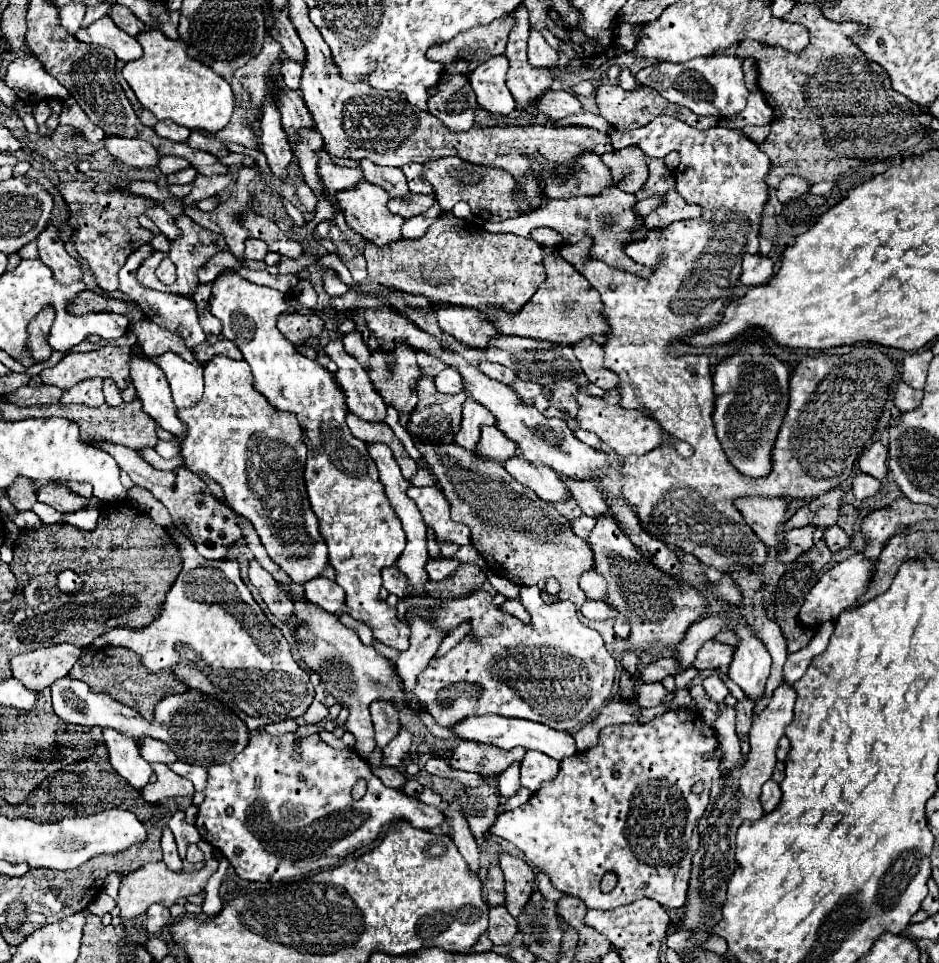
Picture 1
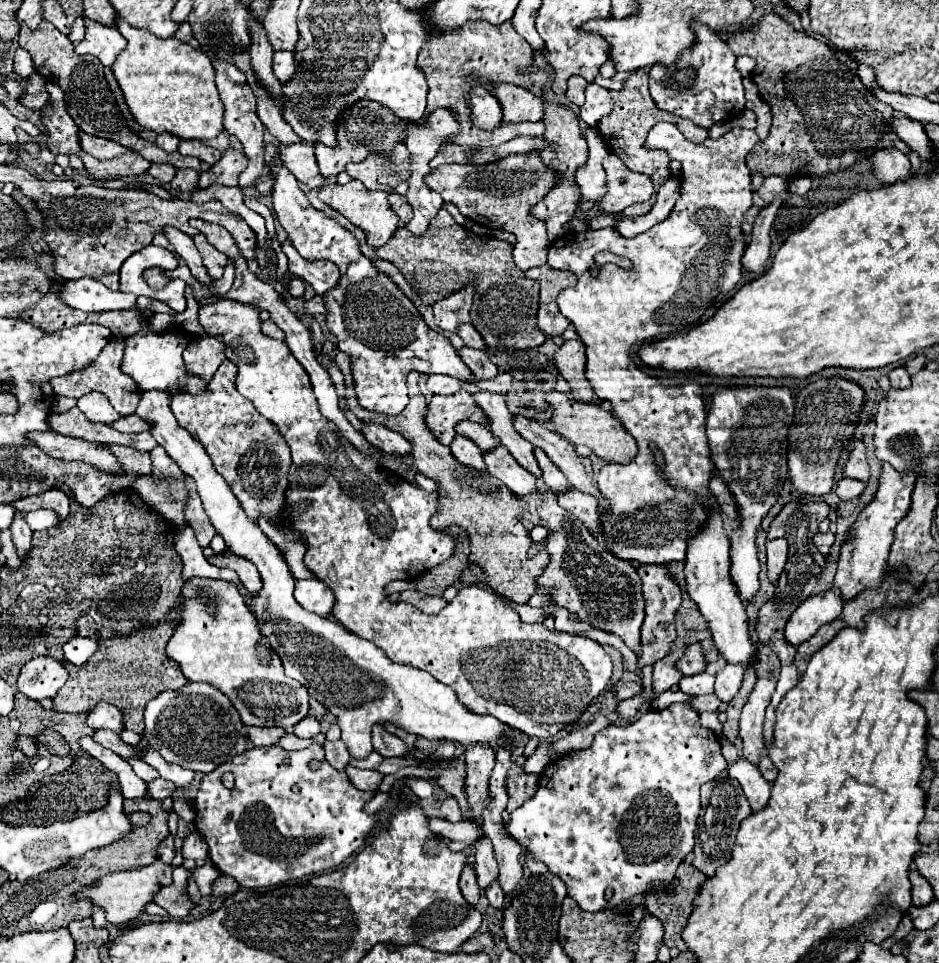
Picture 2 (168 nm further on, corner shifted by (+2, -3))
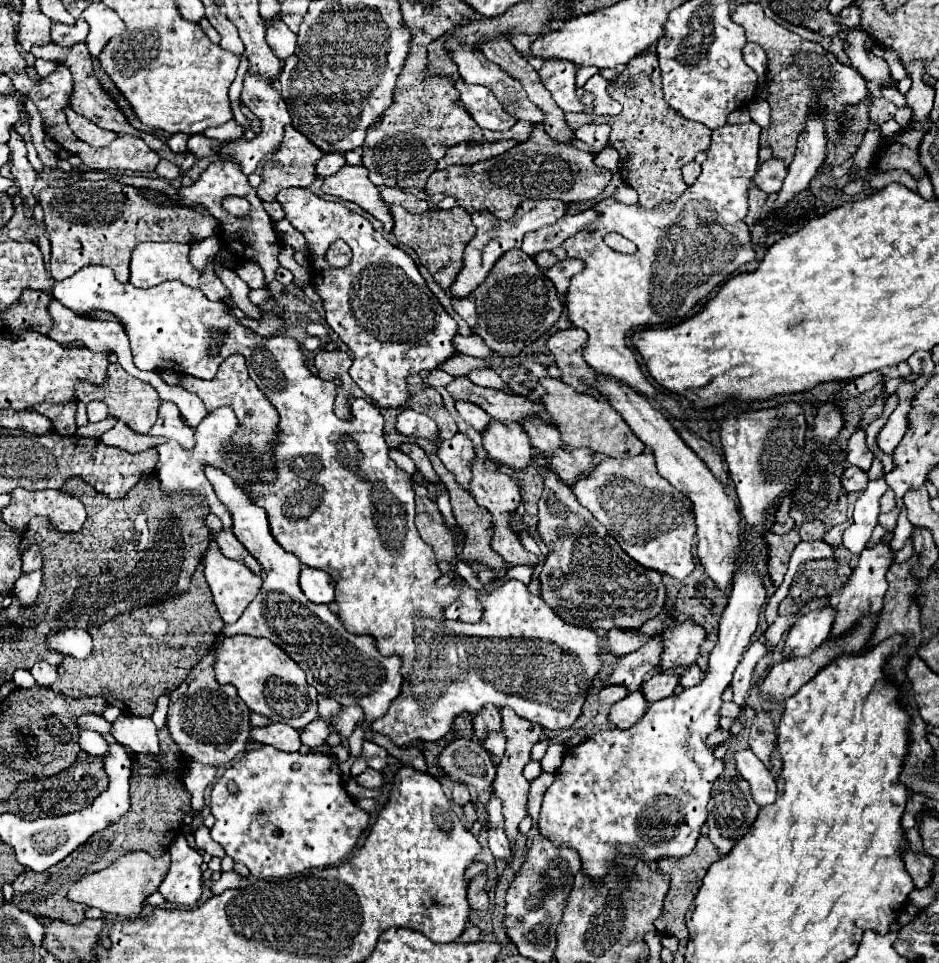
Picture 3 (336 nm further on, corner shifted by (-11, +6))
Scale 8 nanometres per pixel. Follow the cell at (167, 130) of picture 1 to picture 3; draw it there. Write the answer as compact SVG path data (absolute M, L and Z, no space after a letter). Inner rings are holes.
M177 133L177 135L171 135L171 139L167 141L167 145L169 145L169 149L173 151L173 153L185 153L187 151L187 135L185 133Z

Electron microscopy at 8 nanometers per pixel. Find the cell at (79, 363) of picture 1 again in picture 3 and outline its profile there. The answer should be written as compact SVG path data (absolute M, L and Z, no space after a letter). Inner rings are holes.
M119 363L109 365L109 377L103 385L91 385L91 383L83 383L83 381L77 383L77 397L83 403L91 403L91 401L107 403L109 417L115 417L117 421L127 423L137 433L147 433L155 425L157 409L161 405L161 399L159 399L157 391L149 383L131 377Z

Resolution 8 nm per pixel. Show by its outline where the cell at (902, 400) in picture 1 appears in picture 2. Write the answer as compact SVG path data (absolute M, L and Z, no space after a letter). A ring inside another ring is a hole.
M898 366L898 368L890 370L888 378L890 378L890 384L892 384L892 388L904 390L904 388L908 388L908 386L910 386L910 376L906 374L906 370L904 370L902 366Z

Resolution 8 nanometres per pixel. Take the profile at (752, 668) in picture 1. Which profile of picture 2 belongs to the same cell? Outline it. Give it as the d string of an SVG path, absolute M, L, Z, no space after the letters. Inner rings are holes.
M712 512L706 528L688 542L688 556L686 556L686 584L690 598L698 604L698 610L706 618L714 644L722 658L728 664L738 664L744 670L748 666L758 664L758 648L750 640L748 630L748 616L746 608L736 594L736 584L730 578L730 540L726 530L722 528L722 516L718 512Z

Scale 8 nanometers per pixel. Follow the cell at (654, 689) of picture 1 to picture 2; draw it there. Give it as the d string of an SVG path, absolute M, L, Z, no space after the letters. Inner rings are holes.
M632 696L632 698L628 698L628 700L622 700L616 710L618 710L620 718L624 718L624 720L634 720L642 704L644 704L644 698L642 698L642 696Z

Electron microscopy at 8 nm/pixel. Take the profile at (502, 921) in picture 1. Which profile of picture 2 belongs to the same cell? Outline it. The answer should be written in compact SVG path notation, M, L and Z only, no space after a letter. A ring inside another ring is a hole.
M494 880L494 882L490 884L490 888L486 890L486 898L488 898L488 902L490 902L494 908L502 908L502 904L504 904L504 892L500 890L498 880Z

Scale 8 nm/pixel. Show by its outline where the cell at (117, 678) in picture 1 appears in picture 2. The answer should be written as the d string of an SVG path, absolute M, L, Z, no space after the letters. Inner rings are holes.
M172 608L160 624L144 632L134 632L130 636L114 636L100 640L98 650L92 654L84 666L66 664L70 676L68 682L54 696L54 706L58 712L88 712L98 700L106 700L124 712L124 726L132 732L144 732L144 708L164 690L182 688L186 684L184 674L176 662L164 656L164 646L178 624L178 610Z

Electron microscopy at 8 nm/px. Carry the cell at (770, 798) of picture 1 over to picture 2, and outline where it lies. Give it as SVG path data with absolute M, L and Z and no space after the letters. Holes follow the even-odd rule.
M740 758L738 762L730 764L728 768L728 776L736 778L742 784L742 790L752 806L752 812L760 812L762 808L766 808L768 800L770 800L770 782L766 782L760 774L760 770L756 766L752 766L748 760Z

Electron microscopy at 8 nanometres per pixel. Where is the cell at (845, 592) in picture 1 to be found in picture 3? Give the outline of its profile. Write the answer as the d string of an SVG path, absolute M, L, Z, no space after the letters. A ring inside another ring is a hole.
M823 607L799 617L797 623L789 629L783 647L783 657L785 659L807 657L807 653L813 653L817 645L829 639L833 619L835 619L835 611L831 607Z

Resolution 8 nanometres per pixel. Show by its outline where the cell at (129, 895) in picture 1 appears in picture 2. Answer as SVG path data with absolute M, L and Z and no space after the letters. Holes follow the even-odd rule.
M156 860L150 866L138 868L138 870L128 870L128 872L114 872L104 878L100 878L94 886L82 890L78 896L90 898L94 904L102 906L106 910L106 920L112 924L126 924L134 920L146 904L154 902L154 896L160 892L162 886L172 884L172 870L170 864L164 864L162 860Z

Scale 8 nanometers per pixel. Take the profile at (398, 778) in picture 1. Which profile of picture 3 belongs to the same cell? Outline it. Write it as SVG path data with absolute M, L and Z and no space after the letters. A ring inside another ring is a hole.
M365 769L361 775L355 777L355 781L357 781L357 785L361 785L361 787L373 789L373 787L379 787L379 785L383 783L383 777L381 777L381 773L375 771L375 769Z

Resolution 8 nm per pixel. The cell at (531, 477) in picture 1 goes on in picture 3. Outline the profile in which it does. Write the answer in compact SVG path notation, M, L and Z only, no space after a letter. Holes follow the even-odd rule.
M489 421L483 431L483 449L507 467L525 469L531 465L529 439L515 421Z

